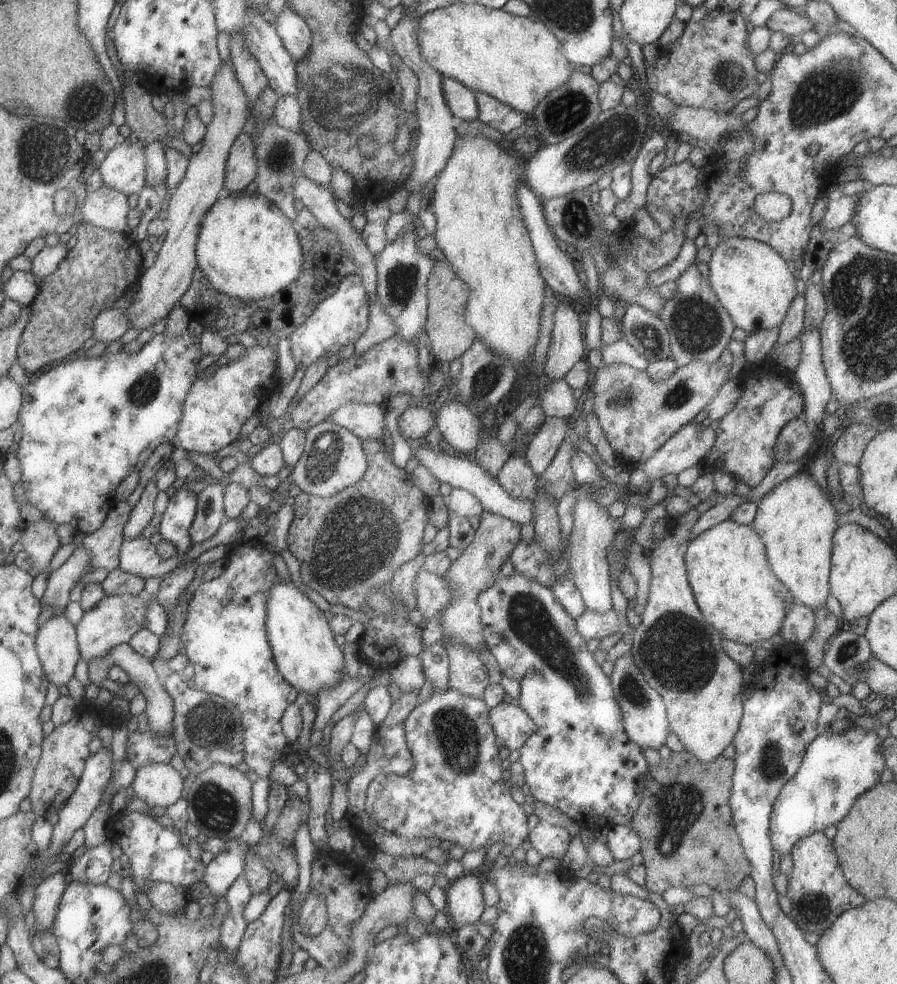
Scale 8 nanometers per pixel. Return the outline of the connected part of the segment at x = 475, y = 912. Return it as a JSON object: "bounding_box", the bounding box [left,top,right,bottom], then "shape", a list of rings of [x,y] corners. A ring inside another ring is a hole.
{"bounding_box":[445,873,486,927],"shape":[[[465,873],[450,883],[445,888],[445,896],[448,912],[454,920],[455,927],[473,925],[480,920],[481,913],[486,907],[481,897],[479,880]]]}

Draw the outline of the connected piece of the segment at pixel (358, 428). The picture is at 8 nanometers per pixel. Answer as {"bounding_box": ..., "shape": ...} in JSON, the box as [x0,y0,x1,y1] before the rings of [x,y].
{"bounding_box":[327,402,386,442],"shape":[[[346,402],[341,405],[335,412],[328,415],[327,420],[342,426],[352,432],[357,438],[362,441],[367,439],[373,439],[383,442],[383,430],[386,429],[384,419],[384,407],[378,407],[375,405],[359,404],[356,402]]]}

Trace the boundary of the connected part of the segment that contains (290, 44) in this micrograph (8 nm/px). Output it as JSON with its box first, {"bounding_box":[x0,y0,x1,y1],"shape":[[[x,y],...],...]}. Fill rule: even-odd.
{"bounding_box":[275,4,312,63],"shape":[[[288,4],[276,16],[275,30],[287,49],[287,52],[298,63],[307,56],[312,43],[311,31],[307,23],[296,15]]]}

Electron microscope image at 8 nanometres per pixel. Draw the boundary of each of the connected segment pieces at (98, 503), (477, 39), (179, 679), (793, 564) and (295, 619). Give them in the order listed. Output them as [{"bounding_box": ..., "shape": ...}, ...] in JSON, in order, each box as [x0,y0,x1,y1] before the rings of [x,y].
[{"bounding_box":[15,330,204,535],"shape":[[[189,330],[174,336],[172,334],[154,333],[147,334],[148,339],[142,338],[142,346],[137,353],[123,352],[122,350],[115,354],[101,355],[98,357],[77,358],[61,364],[58,362],[54,367],[43,371],[37,376],[30,377],[28,385],[21,389],[23,398],[18,412],[18,420],[21,424],[22,435],[15,456],[21,469],[21,486],[24,490],[26,500],[35,506],[42,516],[52,520],[54,523],[70,524],[75,526],[79,535],[86,535],[97,530],[105,520],[109,509],[114,506],[114,492],[117,485],[133,471],[138,470],[145,464],[145,461],[162,442],[171,444],[173,437],[178,429],[179,419],[182,415],[182,404],[187,396],[192,382],[199,378],[197,371],[197,362],[204,356],[199,347],[199,337],[193,335]]]},{"bounding_box":[418,3,573,116],"shape":[[[463,3],[438,8],[419,18],[418,45],[422,59],[443,77],[449,77],[474,91],[484,92],[514,108],[524,116],[533,116],[534,108],[554,88],[564,85],[573,72],[561,44],[541,21],[520,17],[502,9],[488,9],[480,4]]]},{"bounding_box":[163,672,244,776],"shape":[[[172,672],[163,682],[174,708],[171,734],[175,741],[176,753],[193,776],[207,770],[212,764],[237,766],[244,760],[244,728],[240,723],[240,712],[232,702],[223,697],[187,687],[186,681],[180,672]]]},{"bounding_box":[750,464,837,608],"shape":[[[807,464],[798,473],[784,478],[779,484],[767,491],[756,501],[756,513],[750,527],[759,535],[765,545],[766,557],[777,580],[787,587],[789,594],[797,603],[817,608],[825,604],[830,586],[828,576],[830,573],[830,558],[832,553],[832,538],[837,526],[837,510],[831,505],[828,493],[821,489],[811,477]]]},{"bounding_box":[266,580,345,695],"shape":[[[277,580],[269,589],[266,599],[266,633],[273,655],[274,663],[287,684],[290,684],[300,695],[316,695],[320,690],[331,688],[341,682],[345,676],[343,651],[333,641],[333,633],[323,612],[310,602],[308,598],[292,582],[289,584]]]}]

